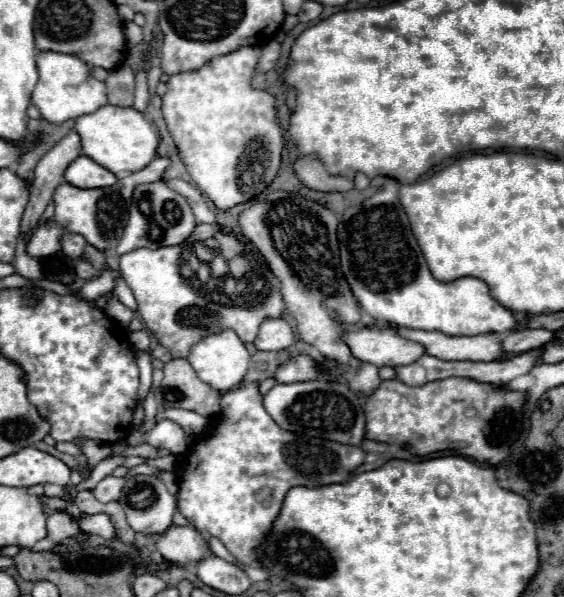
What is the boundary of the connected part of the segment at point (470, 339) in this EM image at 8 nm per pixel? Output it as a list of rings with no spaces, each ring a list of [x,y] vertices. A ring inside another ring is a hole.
[[[390,324],[400,336],[406,340],[416,340],[418,344],[424,344],[426,354],[436,356],[440,360],[472,360],[472,362],[500,362],[500,340],[504,338],[498,332],[488,332],[480,336],[448,336],[442,332],[426,332],[426,330],[410,330],[402,326]]]

